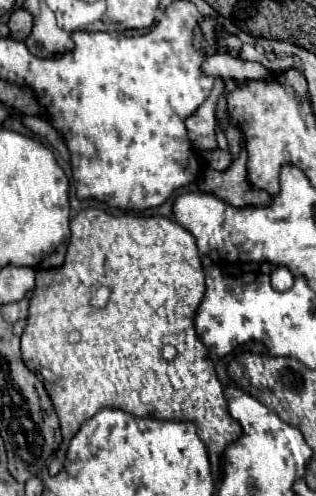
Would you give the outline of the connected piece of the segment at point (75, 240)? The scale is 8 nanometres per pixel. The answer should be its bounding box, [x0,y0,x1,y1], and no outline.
[21,207,241,477]

